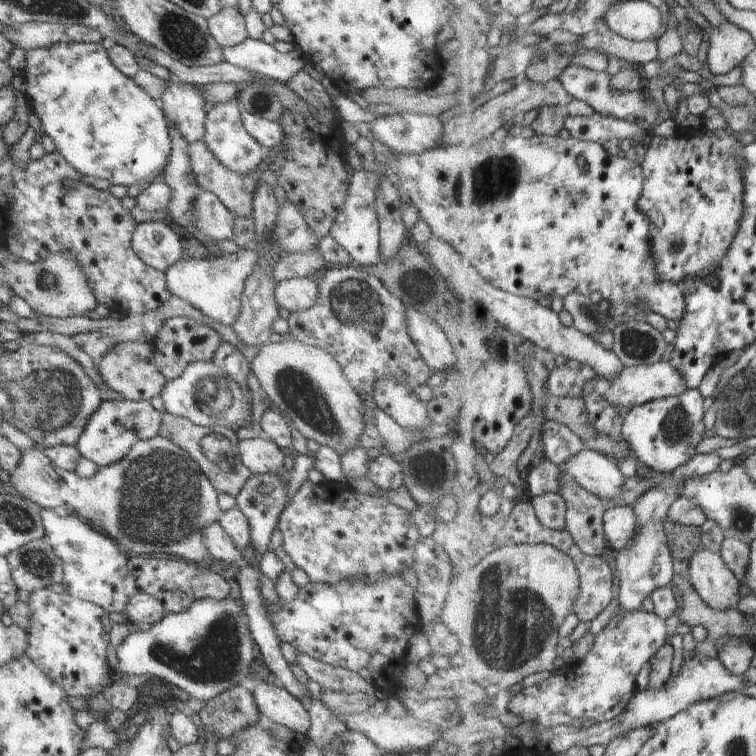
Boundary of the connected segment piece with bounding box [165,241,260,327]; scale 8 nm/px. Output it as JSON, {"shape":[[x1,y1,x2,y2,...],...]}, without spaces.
{"shape":[[255,241,252,247,242,248,236,254,224,253,215,260,182,259,165,272,168,292,186,300,210,320,232,327,240,316,240,298,242,298,246,278,256,268,258,258,260,258,260,244]]}

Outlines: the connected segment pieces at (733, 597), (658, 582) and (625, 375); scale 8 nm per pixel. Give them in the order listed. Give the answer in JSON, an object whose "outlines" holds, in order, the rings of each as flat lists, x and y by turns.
{"outlines":[[[704,546,693,548,688,577,712,608,726,612,738,608,742,582,724,560,723,552,712,552]],[[717,450,708,454,698,454,679,470,668,473,660,486,652,488,647,494,644,494,644,497,639,499,639,502,636,502,633,508,634,512,638,514,638,534,630,542,628,548,615,553,620,577,620,610,634,612,636,609,643,609,644,600,648,596,652,596,658,588,674,585,676,566,665,530,670,508,678,498,682,497,682,488,686,486,686,482,690,478,710,476,710,474,718,472,722,466,722,461,722,456,718,456]],[[656,362,656,364,642,364,642,366,631,366,624,368,622,374,610,383,610,387,604,393,604,398,614,406,626,406,636,408,653,402,654,400,680,396,689,390,684,376,679,374,673,364,668,362]]]}

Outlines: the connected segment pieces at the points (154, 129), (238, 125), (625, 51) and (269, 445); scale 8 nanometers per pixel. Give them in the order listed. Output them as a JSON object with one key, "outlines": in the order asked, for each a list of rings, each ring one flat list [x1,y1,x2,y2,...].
{"outlines":[[[70,41,58,42,58,44,46,46,46,48,36,48,36,50,26,52,26,69,24,73,28,85,26,96,30,110,42,121,42,132,52,138,56,145,56,151,64,156,66,162,82,175,108,180,112,184,107,189,108,192,112,192,118,199,123,199,128,196,128,187,133,184,148,187,160,174,163,174,170,160,170,152,172,152,172,136,170,136,168,122,166,122,160,103,148,96,140,86,136,85,134,80,127,78,118,68,115,68,106,52,107,50,100,43,74,43]],[[237,98,218,102,206,108,207,118,205,119,205,138,203,142,232,172,238,174,250,174,250,172,260,172,261,162,270,154,270,150,261,146,244,128,242,124,242,110]],[[600,20,598,26,587,32,580,40,580,46,600,50,606,56,613,55,625,60,628,66,638,67,655,62,658,58,658,39,634,41,624,38,622,34,614,32,606,20]],[[260,436,246,440,234,440,237,460,252,474,284,473,284,458,280,448,269,439]]]}

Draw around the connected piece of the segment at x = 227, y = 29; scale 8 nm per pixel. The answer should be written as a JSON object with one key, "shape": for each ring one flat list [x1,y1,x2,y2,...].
{"shape":[[223,8,206,18,208,30,220,47,234,46,248,39,245,19,236,8]]}

